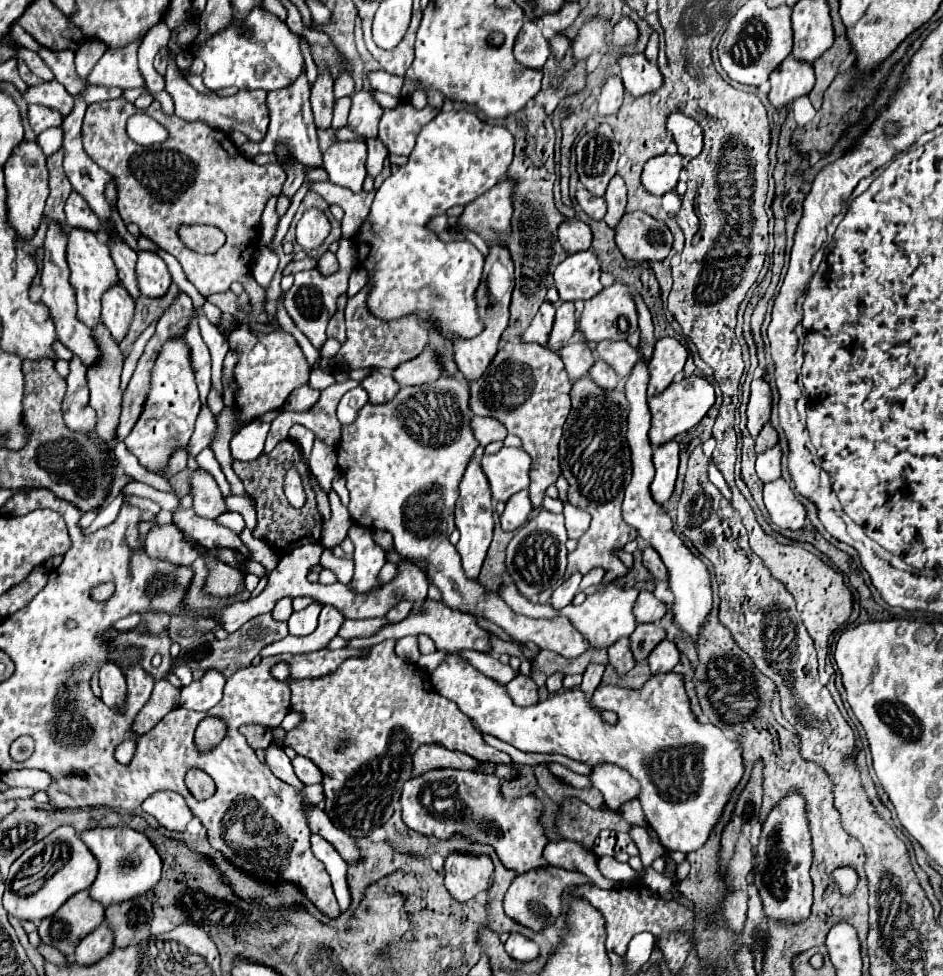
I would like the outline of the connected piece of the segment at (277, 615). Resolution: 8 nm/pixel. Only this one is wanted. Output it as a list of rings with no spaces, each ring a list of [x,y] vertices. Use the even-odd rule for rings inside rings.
[[[281,598],[281,600],[275,604],[271,616],[273,616],[275,620],[287,620],[287,618],[291,616],[291,612],[293,612],[291,602],[293,602],[293,598]]]

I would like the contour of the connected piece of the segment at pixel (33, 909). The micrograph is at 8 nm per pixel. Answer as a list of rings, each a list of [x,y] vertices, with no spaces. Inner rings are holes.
[[[63,826],[59,830],[55,830],[53,834],[49,834],[47,838],[43,838],[41,842],[33,844],[29,850],[61,850],[63,858],[67,858],[67,862],[63,862],[59,856],[57,858],[51,858],[51,870],[43,870],[43,886],[39,888],[39,882],[31,884],[31,886],[25,886],[21,890],[21,894],[25,896],[19,896],[11,890],[11,886],[7,886],[5,894],[3,894],[3,906],[5,910],[15,916],[17,920],[31,920],[31,922],[39,922],[51,914],[55,914],[73,894],[81,892],[81,890],[87,890],[95,876],[97,876],[97,862],[95,862],[95,856],[87,850],[87,846],[83,844],[83,840],[79,838],[79,834],[71,828],[71,826]],[[31,890],[37,890],[31,894]]]

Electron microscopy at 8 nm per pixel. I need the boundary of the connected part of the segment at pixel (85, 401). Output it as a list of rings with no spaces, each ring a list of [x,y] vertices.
[[[71,358],[67,376],[67,394],[63,398],[63,416],[69,430],[93,436],[97,426],[97,414],[89,406],[89,390],[85,378],[85,364],[79,358]]]

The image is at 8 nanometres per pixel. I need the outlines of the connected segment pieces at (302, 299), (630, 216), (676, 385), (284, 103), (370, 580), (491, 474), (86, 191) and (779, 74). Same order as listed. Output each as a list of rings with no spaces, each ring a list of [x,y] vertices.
[[[341,238],[339,250],[337,250],[337,258],[339,258],[339,270],[335,274],[331,274],[331,276],[323,276],[319,270],[297,272],[293,286],[289,288],[289,292],[285,292],[285,298],[283,298],[285,310],[289,312],[289,316],[297,324],[297,328],[303,330],[303,334],[315,344],[315,348],[323,346],[327,320],[335,314],[337,296],[345,292],[345,278],[349,278],[351,272],[357,268],[357,250],[355,250],[355,244],[351,244],[351,240]]]
[[[627,212],[615,226],[615,244],[629,260],[663,260],[671,250],[673,236],[649,214]]]
[[[689,376],[683,378],[681,382],[673,382],[667,386],[665,392],[649,398],[649,410],[651,410],[651,430],[649,430],[649,440],[651,446],[657,448],[675,436],[691,430],[695,424],[701,422],[701,418],[707,414],[707,410],[715,402],[715,392],[713,386],[703,378],[703,376]]]
[[[301,72],[297,80],[281,90],[271,90],[267,92],[267,110],[269,110],[269,130],[263,138],[263,142],[245,142],[241,146],[241,154],[245,158],[253,158],[257,154],[271,154],[279,144],[289,150],[291,156],[295,156],[299,162],[307,166],[321,166],[321,152],[317,144],[317,130],[311,114],[311,104],[309,104],[309,82],[307,74]]]
[[[353,524],[349,528],[349,536],[353,540],[355,546],[355,574],[351,580],[351,586],[357,592],[367,592],[375,586],[375,578],[379,574],[379,570],[383,568],[385,560],[385,550],[373,540],[371,530]]]
[[[501,448],[497,454],[483,456],[483,472],[489,480],[491,494],[495,500],[507,502],[519,490],[529,488],[531,456],[521,448]]]
[[[77,98],[77,102],[75,102],[71,114],[65,116],[63,122],[61,122],[61,126],[59,126],[59,128],[63,130],[63,168],[65,168],[65,174],[67,174],[69,182],[71,182],[71,186],[87,200],[87,204],[91,206],[91,210],[93,210],[99,218],[103,218],[105,222],[109,222],[109,230],[113,230],[113,224],[111,224],[111,208],[109,208],[109,204],[107,204],[107,200],[105,200],[105,194],[103,194],[105,184],[107,184],[113,176],[107,174],[103,168],[99,168],[99,166],[85,154],[85,150],[83,150],[83,144],[81,144],[81,120],[83,120],[85,108],[87,108],[87,104],[85,104],[81,98]]]
[[[787,58],[783,64],[779,64],[771,72],[769,82],[771,82],[769,102],[775,108],[783,108],[783,106],[791,104],[795,98],[811,92],[813,84],[815,84],[813,66],[799,62],[795,58]]]

